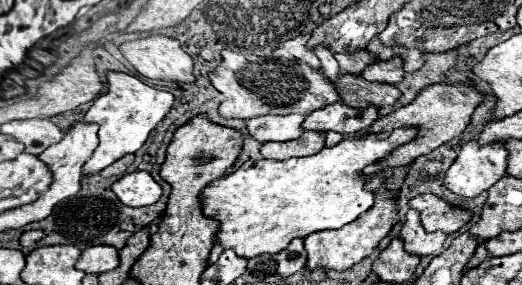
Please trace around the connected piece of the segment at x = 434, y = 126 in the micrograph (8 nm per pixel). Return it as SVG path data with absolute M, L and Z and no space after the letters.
M436 83L436 85L424 87L422 93L418 93L418 97L412 103L398 107L384 117L378 117L368 129L368 133L378 133L378 131L392 131L392 129L398 129L398 127L416 127L418 133L416 133L414 141L408 141L406 145L400 145L398 149L394 149L394 153L390 153L390 157L384 157L384 161L378 161L378 165L366 167L362 171L362 175L372 175L372 173L378 173L378 171L384 171L384 169L410 165L416 157L430 153L432 149L440 147L442 143L450 141L452 137L458 137L466 129L470 115L474 113L476 105L482 99L484 99L482 93L478 93L474 87L468 87L468 85L462 85L462 83L456 83L456 85Z

